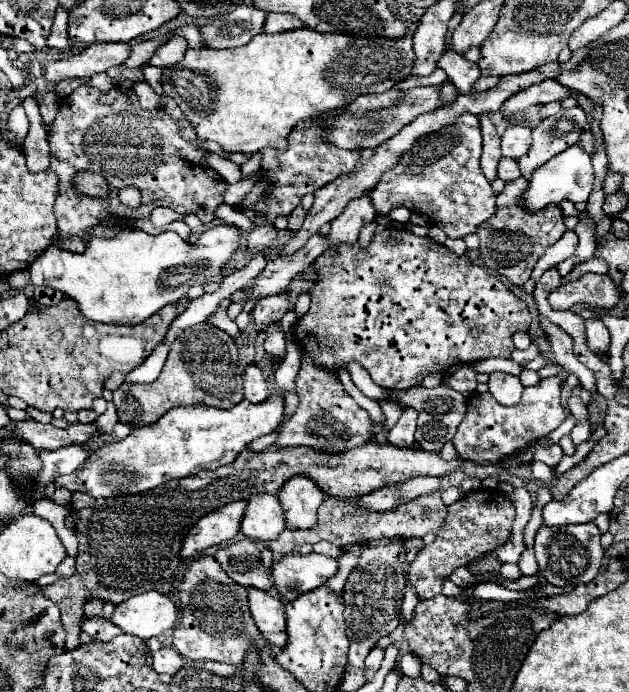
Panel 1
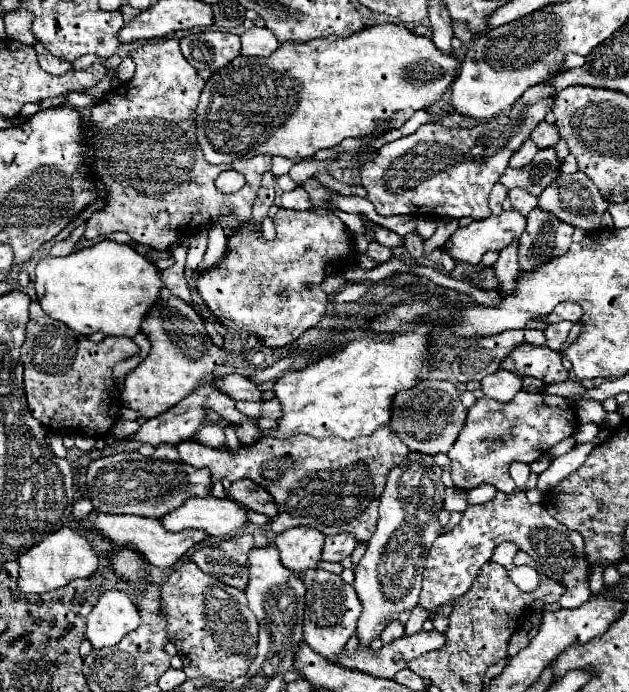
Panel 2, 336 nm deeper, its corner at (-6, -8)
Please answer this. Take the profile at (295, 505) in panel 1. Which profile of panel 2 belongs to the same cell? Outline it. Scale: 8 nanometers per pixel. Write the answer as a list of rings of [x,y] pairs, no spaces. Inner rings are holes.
[[[294,527],[274,539],[280,551],[282,565],[292,573],[300,575],[308,569],[316,569],[324,545],[324,535],[312,527]]]

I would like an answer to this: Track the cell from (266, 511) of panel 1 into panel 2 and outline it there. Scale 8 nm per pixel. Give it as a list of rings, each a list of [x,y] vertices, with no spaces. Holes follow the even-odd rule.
[[[214,495],[206,497],[190,497],[180,507],[172,509],[170,513],[158,519],[168,531],[182,531],[182,529],[200,529],[208,535],[236,535],[248,523],[246,511],[230,501],[218,499]]]

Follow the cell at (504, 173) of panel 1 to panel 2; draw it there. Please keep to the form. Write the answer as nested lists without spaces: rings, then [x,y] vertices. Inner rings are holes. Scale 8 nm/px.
[[[520,189],[510,191],[508,197],[510,197],[514,209],[516,209],[518,213],[522,213],[522,215],[528,215],[528,213],[536,207],[536,203],[538,203],[538,199],[536,199],[534,195],[528,195],[528,191],[520,191]]]

